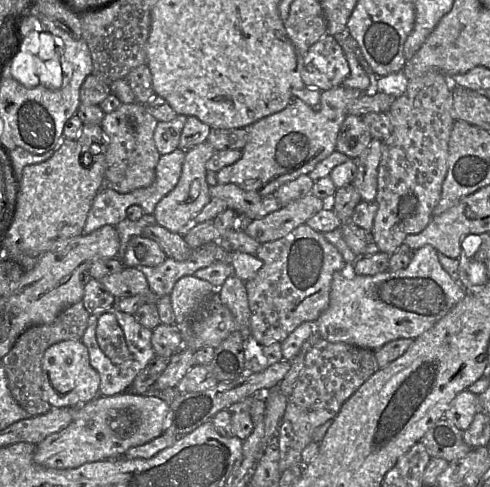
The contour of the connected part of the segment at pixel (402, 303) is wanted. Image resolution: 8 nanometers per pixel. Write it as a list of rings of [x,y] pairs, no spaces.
[[[434,247],[413,251],[410,264],[397,271],[371,276],[335,272],[329,305],[314,323],[318,337],[375,351],[393,340],[416,339],[443,318],[464,298],[465,290],[443,269]]]

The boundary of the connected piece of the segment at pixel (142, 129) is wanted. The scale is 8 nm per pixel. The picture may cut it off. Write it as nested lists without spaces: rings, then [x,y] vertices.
[[[122,103],[116,110],[104,115],[100,126],[108,140],[105,186],[126,194],[146,188],[155,181],[155,170],[160,158],[153,138],[157,123],[158,120],[149,113],[146,105],[139,103]]]

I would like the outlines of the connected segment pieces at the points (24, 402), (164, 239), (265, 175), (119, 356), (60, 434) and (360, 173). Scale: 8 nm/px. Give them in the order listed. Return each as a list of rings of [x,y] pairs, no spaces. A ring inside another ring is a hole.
[[[79,301],[65,308],[51,324],[35,325],[26,329],[18,338],[3,361],[8,386],[12,397],[27,411],[30,416],[46,414],[52,408],[45,398],[42,389],[42,359],[44,352],[51,345],[65,340],[81,340],[87,325],[90,313]]]
[[[158,224],[145,227],[141,236],[155,241],[167,257],[176,261],[189,259],[195,251],[186,243],[182,233],[171,232]]]
[[[340,85],[321,91],[318,106],[311,107],[302,100],[292,99],[283,110],[243,127],[248,132],[248,141],[241,150],[242,156],[235,163],[217,172],[218,184],[235,184],[246,191],[254,191],[266,197],[274,194],[284,183],[295,180],[301,175],[308,175],[319,162],[335,151],[339,130],[347,116],[347,108],[362,94],[364,93],[361,90]]]
[[[102,313],[97,327],[97,341],[101,350],[116,365],[121,365],[130,357],[124,332],[117,319]]]
[[[131,391],[101,396],[74,411],[72,422],[64,429],[46,437],[36,445],[36,464],[54,469],[72,469],[85,463],[123,458],[124,453],[161,436],[168,422],[170,405],[151,395]]]
[[[372,138],[366,150],[355,160],[357,172],[352,184],[362,201],[374,202],[376,199],[380,160],[381,141]]]

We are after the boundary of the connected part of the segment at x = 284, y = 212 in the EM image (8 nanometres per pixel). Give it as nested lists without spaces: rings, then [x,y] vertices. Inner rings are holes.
[[[311,193],[282,206],[262,218],[248,221],[243,231],[260,244],[283,238],[321,211],[326,202]]]

